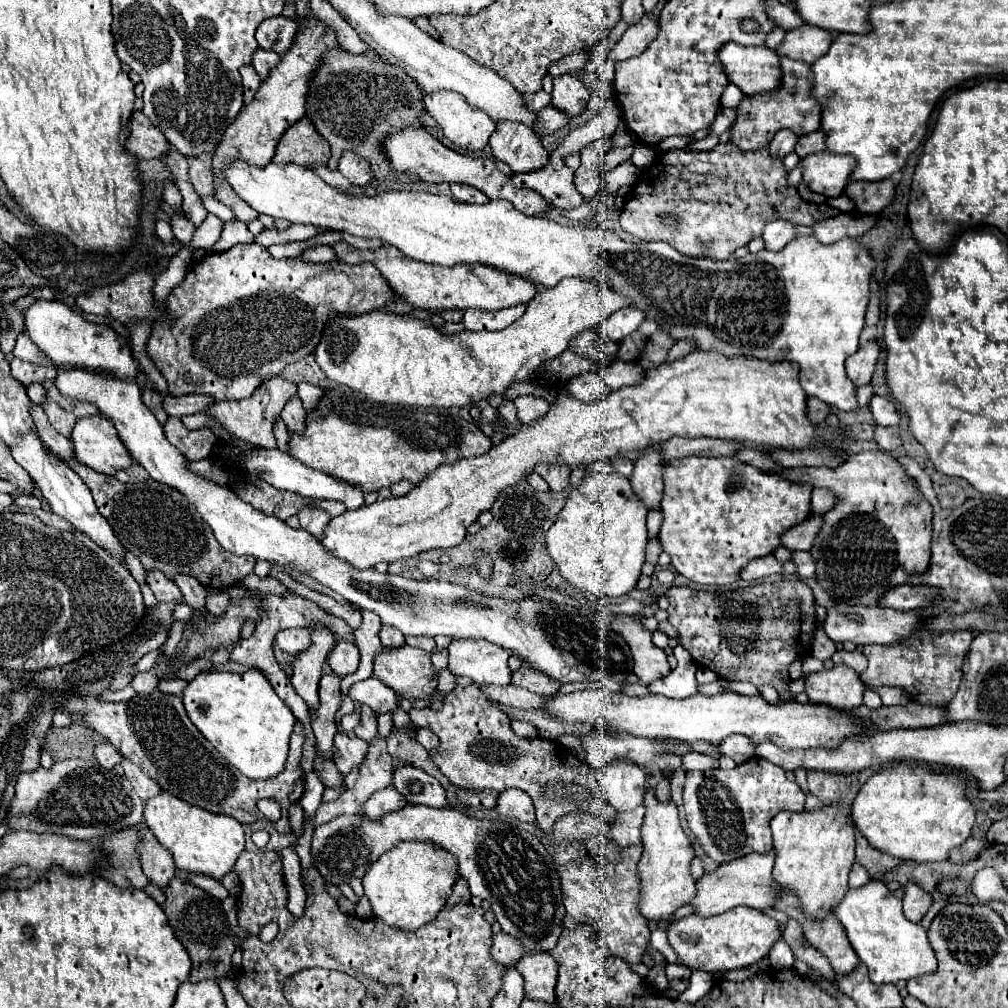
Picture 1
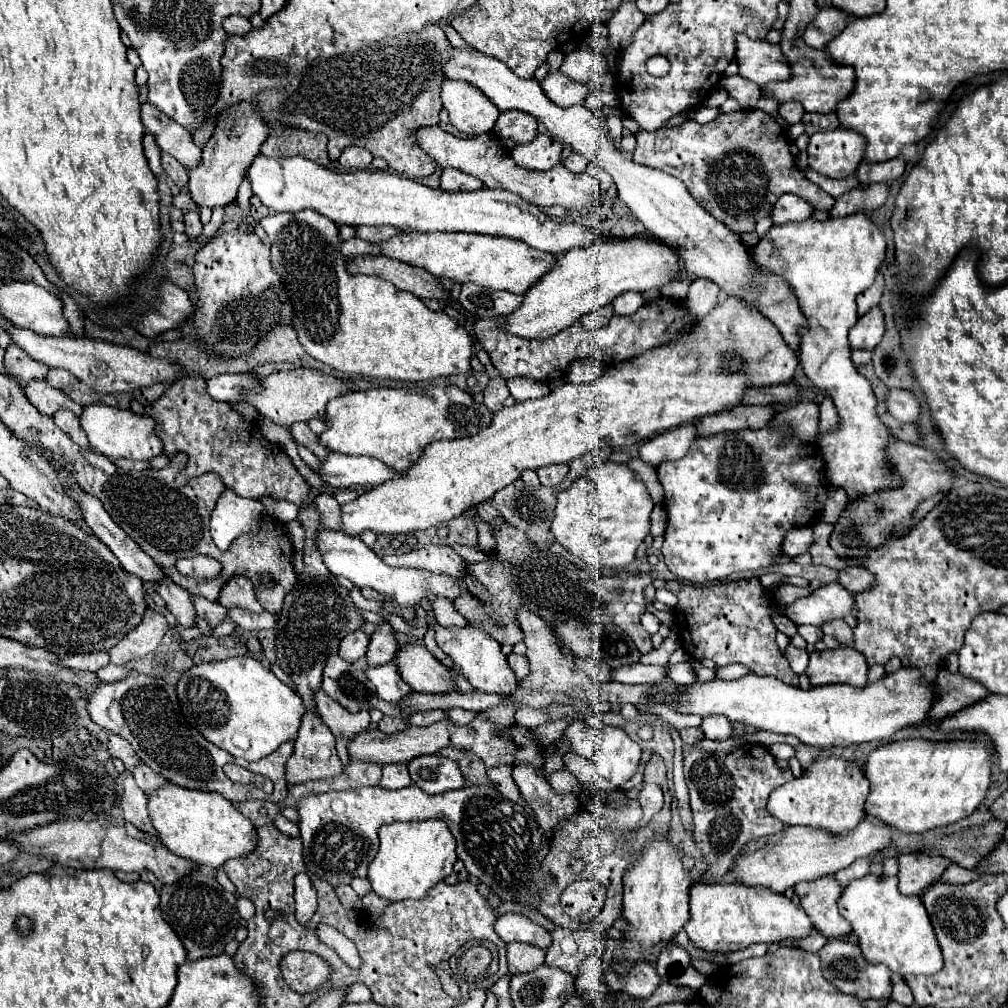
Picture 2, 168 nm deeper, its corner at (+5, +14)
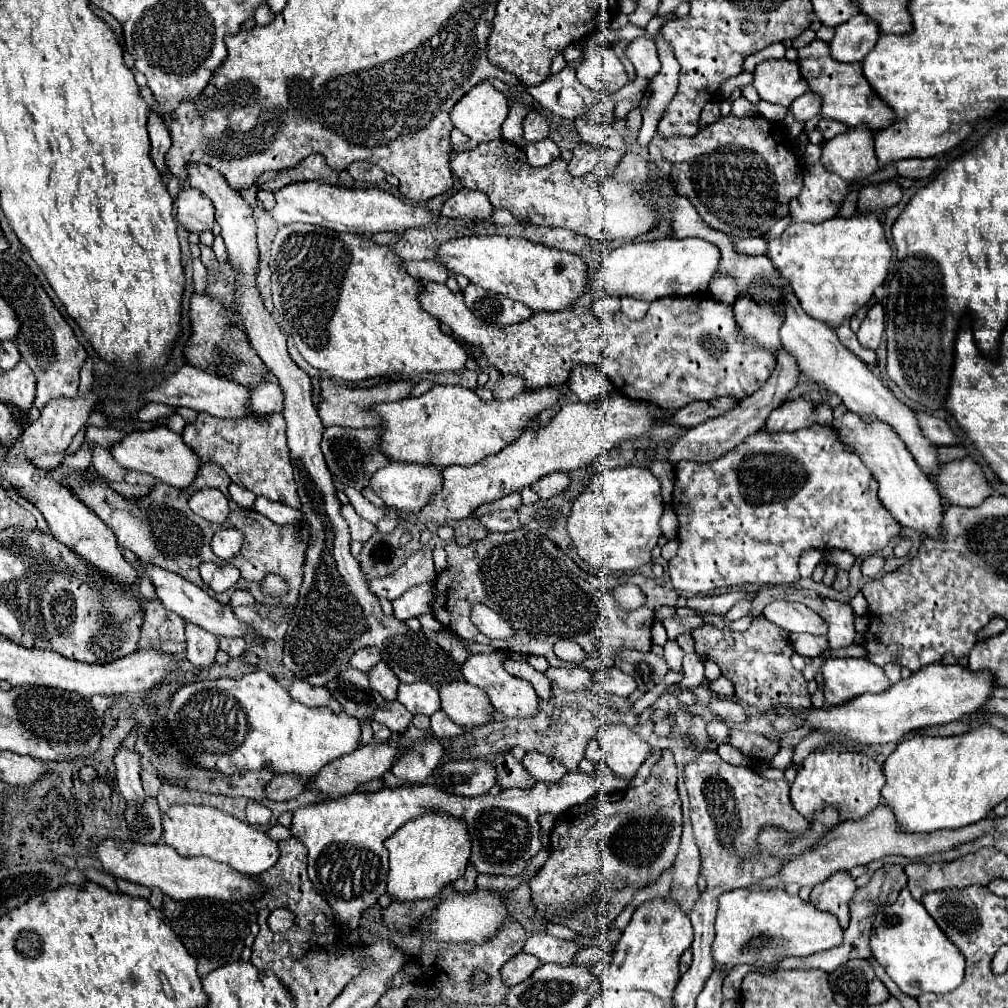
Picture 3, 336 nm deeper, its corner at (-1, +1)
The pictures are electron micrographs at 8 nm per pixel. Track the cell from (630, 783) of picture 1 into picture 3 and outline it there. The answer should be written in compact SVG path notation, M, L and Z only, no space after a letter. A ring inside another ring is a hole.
M623 722L601 724L595 740L603 750L603 760L619 778L633 778L651 752L651 746Z

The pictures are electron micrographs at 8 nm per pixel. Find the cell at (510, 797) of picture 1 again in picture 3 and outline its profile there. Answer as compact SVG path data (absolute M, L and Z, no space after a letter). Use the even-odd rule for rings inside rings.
M527 752L523 756L523 766L537 782L557 782L567 774L567 768L559 764L557 758L549 758L539 752Z

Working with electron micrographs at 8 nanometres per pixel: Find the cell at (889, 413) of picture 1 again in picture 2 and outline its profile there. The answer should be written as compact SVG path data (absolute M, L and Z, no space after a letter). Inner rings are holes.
M889 389L885 395L887 413L891 413L899 421L917 423L919 419L919 401L907 389Z

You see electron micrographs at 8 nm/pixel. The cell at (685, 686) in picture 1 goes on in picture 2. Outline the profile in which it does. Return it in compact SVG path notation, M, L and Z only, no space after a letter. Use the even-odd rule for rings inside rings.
M633 663L629 667L621 667L617 671L613 671L613 681L619 683L663 683L669 679L669 669L667 667L659 667L659 665L641 665L641 663Z

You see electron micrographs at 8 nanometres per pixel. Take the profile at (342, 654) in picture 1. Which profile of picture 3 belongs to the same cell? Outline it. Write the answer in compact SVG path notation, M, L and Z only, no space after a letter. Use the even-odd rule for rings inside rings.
M365 646L365 648L361 648L361 650L357 650L353 656L351 656L351 660L349 660L349 664L351 666L355 666L357 670L363 670L363 672L369 672L377 662L381 660L381 654L379 654L379 650L375 648L375 646Z

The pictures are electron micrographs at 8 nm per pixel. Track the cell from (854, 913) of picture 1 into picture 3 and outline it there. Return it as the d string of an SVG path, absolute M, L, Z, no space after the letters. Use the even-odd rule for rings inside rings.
M907 888L901 890L895 904L877 914L871 932L871 950L875 960L885 968L899 990L911 998L925 992L951 992L963 982L965 976L965 956L955 948L955 944Z

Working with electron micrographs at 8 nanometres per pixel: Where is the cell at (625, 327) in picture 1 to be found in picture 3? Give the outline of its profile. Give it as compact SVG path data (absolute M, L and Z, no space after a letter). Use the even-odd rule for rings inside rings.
M623 298L621 300L621 312L633 320L641 320L647 314L649 304L647 302L639 302L635 298Z

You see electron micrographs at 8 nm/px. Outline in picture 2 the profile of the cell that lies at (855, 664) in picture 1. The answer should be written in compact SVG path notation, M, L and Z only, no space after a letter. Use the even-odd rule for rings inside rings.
M833 621L829 625L823 625L823 633L833 635L845 647L853 647L853 629L845 621Z

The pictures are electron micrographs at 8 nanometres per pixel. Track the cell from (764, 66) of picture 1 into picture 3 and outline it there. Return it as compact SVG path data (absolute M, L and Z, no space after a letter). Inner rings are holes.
M765 60L755 68L753 86L759 92L761 100L767 100L771 104L779 104L789 108L791 102L799 96L803 96L809 86L807 80L803 80L803 74L799 70L797 62L781 60Z

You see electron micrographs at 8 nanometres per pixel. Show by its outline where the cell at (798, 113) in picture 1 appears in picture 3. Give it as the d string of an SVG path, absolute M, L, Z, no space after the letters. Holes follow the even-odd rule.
M819 40L811 42L809 46L805 46L797 52L799 52L799 58L801 58L799 66L803 70L803 76L807 78L809 86L815 86L815 94L819 94L823 98L821 114L825 118L839 120L839 122L847 124L849 128L865 122L875 132L883 130L891 124L895 114L889 106L885 106L885 102L875 94L875 90L871 90L871 86L869 86L869 82L863 74L861 62L851 62L851 64L837 62L835 58L831 58L829 44L819 42Z

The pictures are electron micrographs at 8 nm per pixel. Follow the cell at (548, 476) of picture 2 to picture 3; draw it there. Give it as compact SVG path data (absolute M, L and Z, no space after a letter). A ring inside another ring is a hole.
M553 472L553 474L547 474L541 480L537 480L531 486L531 490L537 492L539 498L551 498L551 496L557 496L559 492L563 492L567 486L569 486L567 472Z

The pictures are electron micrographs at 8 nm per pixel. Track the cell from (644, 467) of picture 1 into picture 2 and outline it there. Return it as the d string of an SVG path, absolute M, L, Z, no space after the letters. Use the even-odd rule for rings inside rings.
M693 425L669 429L649 441L645 441L639 449L639 459L657 469L665 461L681 459L687 453L689 445L695 441L695 437L697 435L695 435Z

